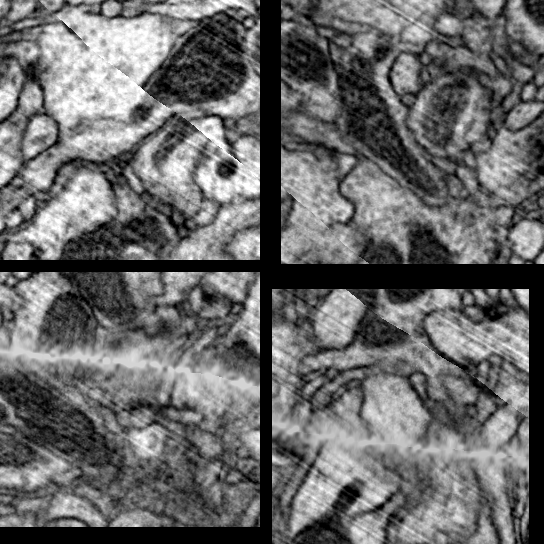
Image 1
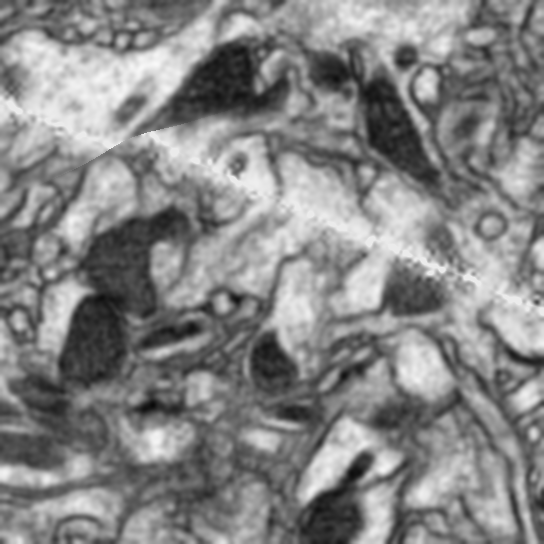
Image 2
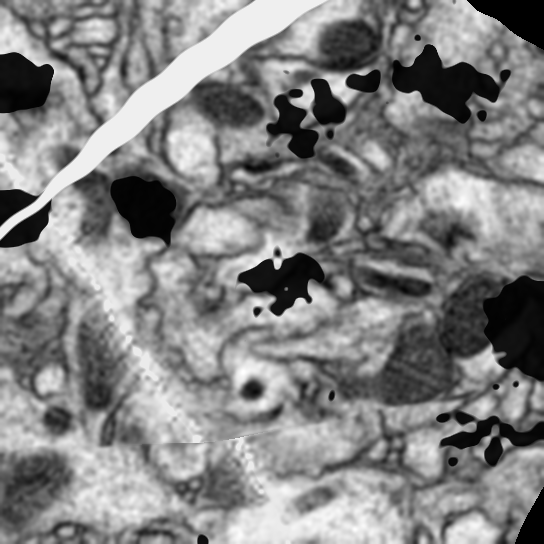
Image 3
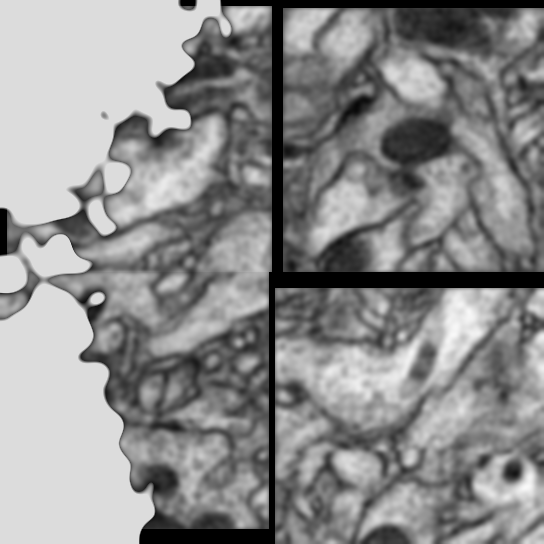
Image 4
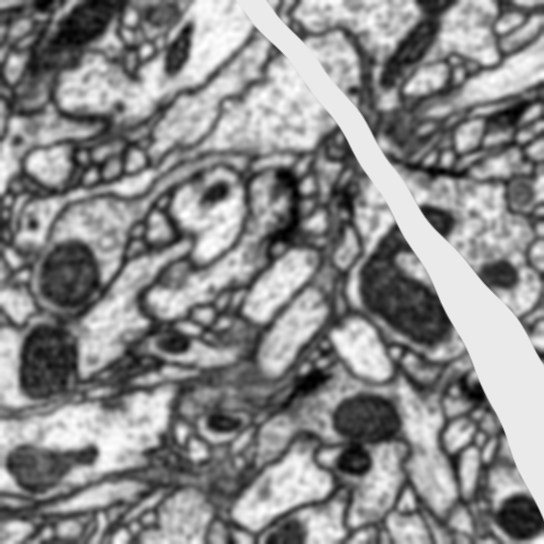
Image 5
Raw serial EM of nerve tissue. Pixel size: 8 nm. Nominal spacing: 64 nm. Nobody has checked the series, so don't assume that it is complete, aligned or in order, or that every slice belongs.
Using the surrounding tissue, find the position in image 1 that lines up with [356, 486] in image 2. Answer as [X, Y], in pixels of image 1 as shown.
[341, 520]

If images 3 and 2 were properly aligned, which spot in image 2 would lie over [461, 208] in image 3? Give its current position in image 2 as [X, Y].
[153, 428]

